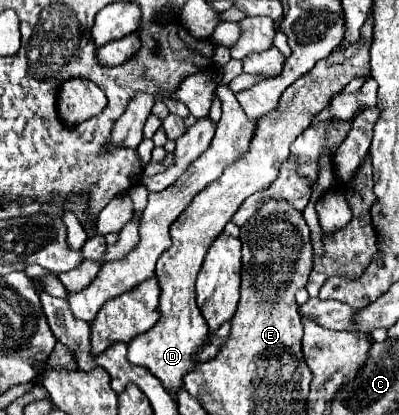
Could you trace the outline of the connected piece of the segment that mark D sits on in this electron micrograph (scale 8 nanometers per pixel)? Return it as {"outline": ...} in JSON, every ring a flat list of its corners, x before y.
{"outline":[[367,22,371,26,365,26,361,30,361,38,343,48,329,54,329,58,321,60,309,76,301,76,297,84,291,84,279,98,279,104,273,112,267,112,261,116,255,136,251,140,249,152,231,164,223,176,215,182,211,182,205,190,201,190,191,204,185,208,185,212,179,216,177,222,171,226,171,248,161,254,157,260,157,282,161,288,159,298,159,322,143,332,141,336,135,336,133,342,129,342,129,362,147,368,155,378,161,380,163,388,171,392,173,396,179,394,183,388,183,376,193,372,197,366,197,352,207,344,209,330,205,324,205,318,201,316,201,310,195,302,195,278,201,270,203,258,211,246,211,242,223,232,225,224,231,220,231,216,239,210,245,198,255,194,257,190,267,188,279,174,281,164,289,158,289,146,293,140,309,126,311,116,321,112,327,104,331,94,339,92,347,82,355,76,365,78,369,74,369,48,373,40,373,22]]}

